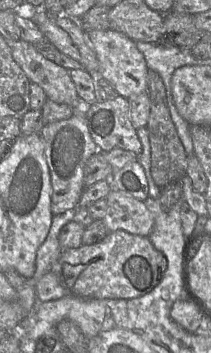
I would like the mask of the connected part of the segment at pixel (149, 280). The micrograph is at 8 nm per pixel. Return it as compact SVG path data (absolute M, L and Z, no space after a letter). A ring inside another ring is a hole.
M123 230L109 232L104 239L92 245L81 245L78 248L68 249L61 252L56 268L50 272L55 272L59 277L63 287L67 290L68 295L79 297L82 299L133 299L149 293L161 281L163 274L167 268L167 259L158 251L150 242L148 237L130 234Z

